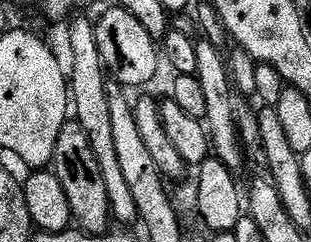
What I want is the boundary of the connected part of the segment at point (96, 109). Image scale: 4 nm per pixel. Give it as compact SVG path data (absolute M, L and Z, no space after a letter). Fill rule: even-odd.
M76 17L71 20L72 28L68 31L68 47L72 50L72 71L70 67L70 107L74 112L75 122L78 122L82 125L82 129L86 129L86 137L90 137L90 145L94 149L94 157L98 157L98 165L102 165L102 178L106 181L106 193L107 196L110 197L111 205L112 205L112 215L113 220L118 224L120 223L136 223L139 220L139 211L137 209L137 202L134 201L134 195L131 192L128 182L126 181L126 176L122 173L121 166L118 165L118 152L114 149L114 136L112 132L112 126L110 126L110 90L108 91L108 83L109 80L106 78L106 68L104 62L102 61L102 53L98 53L98 37L96 36L96 29L93 23L93 20L88 19L80 19L84 17Z

